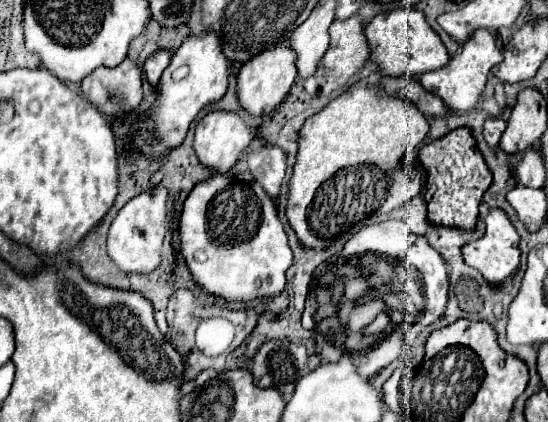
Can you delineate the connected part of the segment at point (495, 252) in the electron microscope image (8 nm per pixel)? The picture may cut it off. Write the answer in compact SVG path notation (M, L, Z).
M492 208L488 218L486 218L486 232L484 232L484 236L480 240L470 242L470 244L466 244L462 248L464 262L468 266L476 268L484 276L484 280L488 280L488 284L498 286L506 278L510 278L518 270L518 266L520 266L520 246L518 246L518 242L520 242L520 236L518 236L516 228L512 226L512 222L508 220L506 212L500 210L500 208Z

